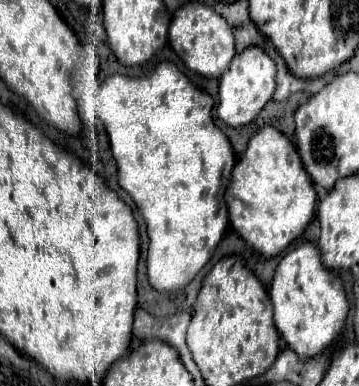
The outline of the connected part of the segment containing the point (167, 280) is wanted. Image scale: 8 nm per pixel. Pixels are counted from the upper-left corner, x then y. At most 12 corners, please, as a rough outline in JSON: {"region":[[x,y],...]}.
{"region":[[174,64],[100,84],[148,282],[184,288],[228,224],[234,152]]}

